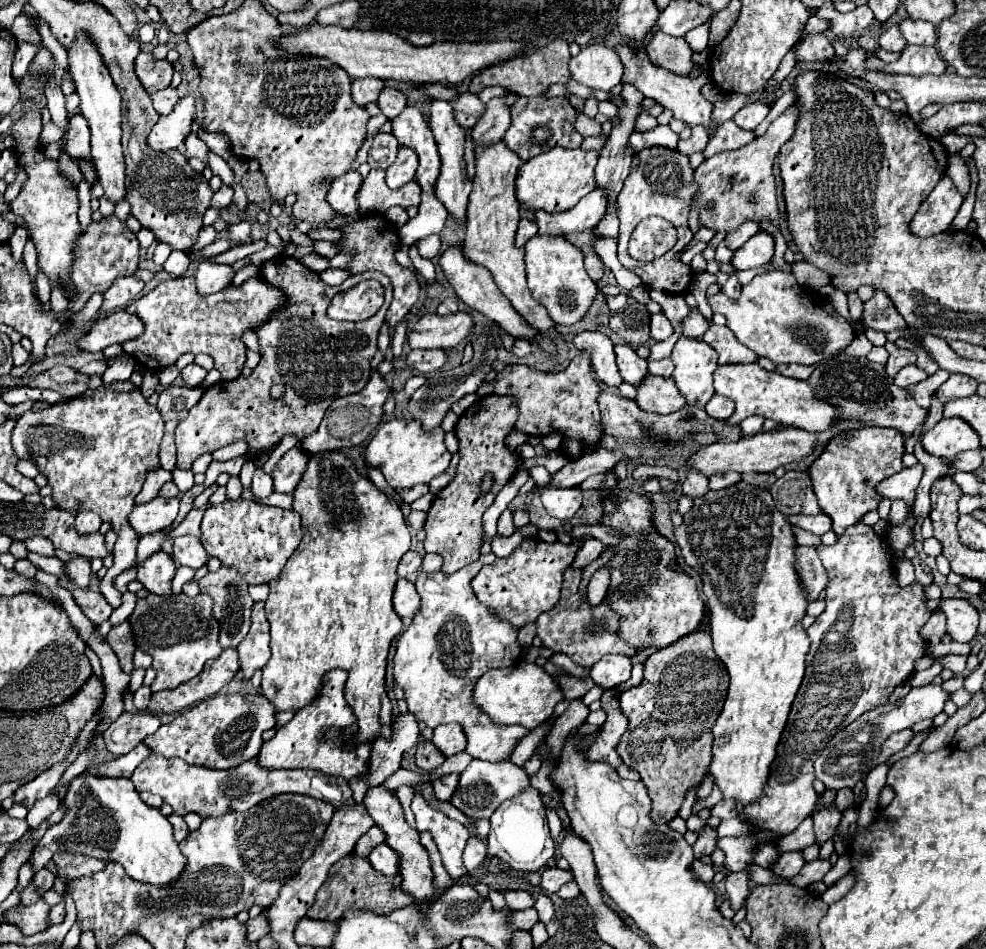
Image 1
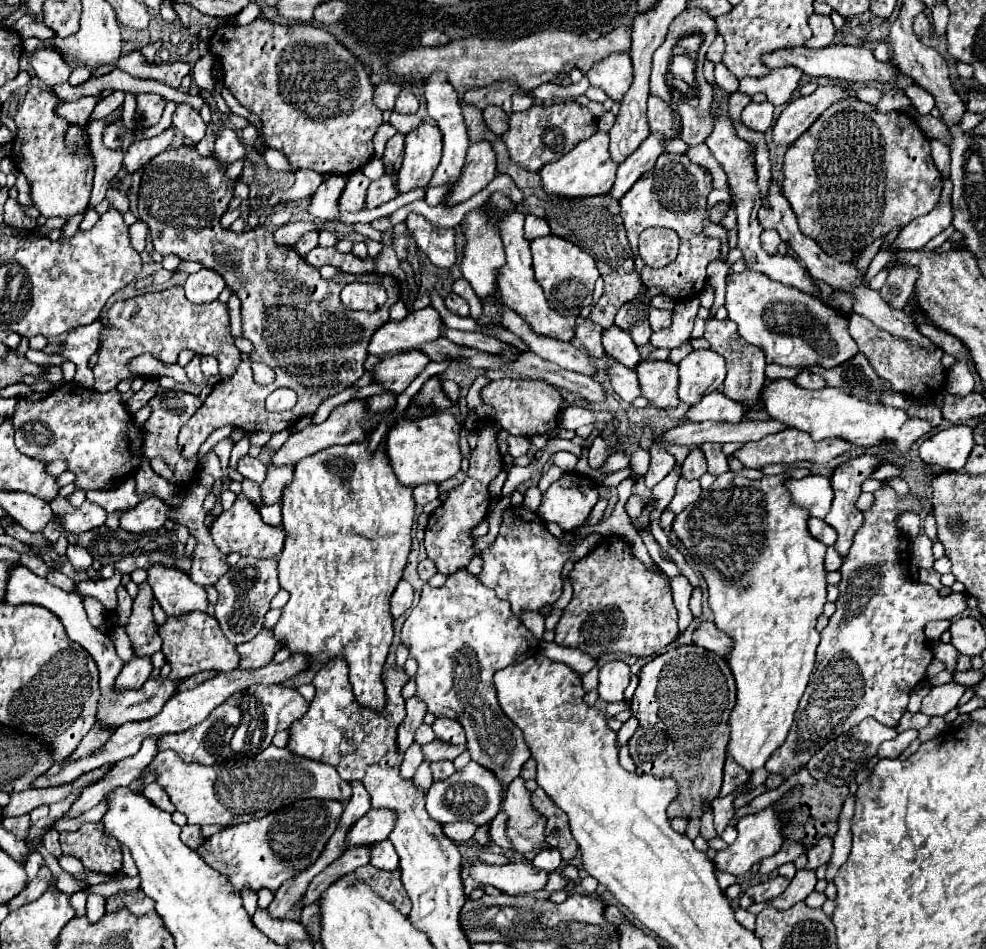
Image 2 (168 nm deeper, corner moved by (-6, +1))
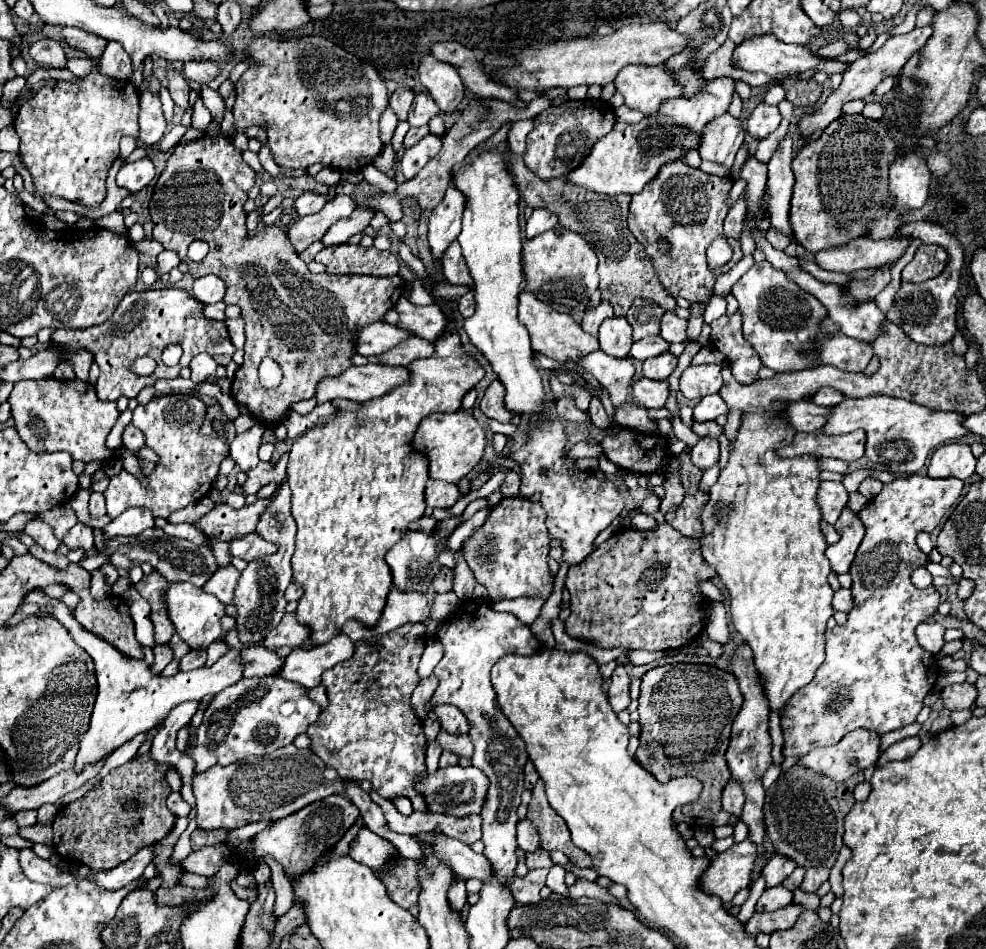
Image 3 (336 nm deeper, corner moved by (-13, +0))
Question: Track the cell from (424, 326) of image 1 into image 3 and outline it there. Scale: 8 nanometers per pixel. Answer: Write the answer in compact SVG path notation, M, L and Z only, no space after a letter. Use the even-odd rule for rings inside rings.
M372 322L372 324L364 326L364 330L360 330L360 334L356 334L356 354L366 356L366 358L374 358L410 336L412 336L410 332L400 330L392 324Z

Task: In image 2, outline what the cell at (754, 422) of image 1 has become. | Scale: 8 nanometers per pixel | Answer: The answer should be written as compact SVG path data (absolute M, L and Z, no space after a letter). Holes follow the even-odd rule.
M711 319L705 327L705 335L703 335L709 343L711 349L715 353L719 353L721 357L725 357L727 361L727 377L725 377L725 395L731 397L735 401L745 401L745 403L754 411L759 411L762 407L757 403L761 385L767 381L765 377L765 355L761 353L761 349L749 345L739 333L737 333L737 325L729 319L719 321L719 319Z

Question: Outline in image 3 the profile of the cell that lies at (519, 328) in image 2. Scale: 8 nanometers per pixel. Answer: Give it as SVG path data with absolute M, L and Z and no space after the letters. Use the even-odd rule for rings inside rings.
M596 350L584 356L578 364L586 368L610 392L614 406L626 402L636 372L630 358L614 358L604 354L602 350Z

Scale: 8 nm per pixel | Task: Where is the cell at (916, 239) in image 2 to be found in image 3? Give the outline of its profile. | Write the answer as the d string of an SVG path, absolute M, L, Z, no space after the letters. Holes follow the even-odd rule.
M858 238L846 246L834 246L814 254L814 262L830 272L852 274L862 268L876 268L886 262L896 262L908 248L910 240L884 240L874 242L870 238Z

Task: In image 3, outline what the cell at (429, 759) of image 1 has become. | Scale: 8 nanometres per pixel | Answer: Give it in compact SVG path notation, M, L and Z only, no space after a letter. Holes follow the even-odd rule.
M440 730L438 734L438 742L444 750L450 750L458 756L472 756L472 740L468 734L448 734L446 730Z

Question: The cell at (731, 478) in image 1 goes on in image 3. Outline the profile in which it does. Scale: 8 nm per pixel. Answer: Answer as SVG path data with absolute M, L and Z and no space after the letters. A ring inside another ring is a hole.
M694 422L694 424L692 424L692 432L694 432L696 436L700 436L700 438L704 438L704 436L718 438L720 432L722 432L722 428L720 428L716 422Z

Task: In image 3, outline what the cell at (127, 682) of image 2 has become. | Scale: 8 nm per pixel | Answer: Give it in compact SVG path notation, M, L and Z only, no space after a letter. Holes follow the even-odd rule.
M158 644L158 646L154 648L154 656L156 656L156 662L154 662L154 666L152 666L150 670L152 670L154 674L160 674L160 672L172 662L174 652L172 652L170 644Z

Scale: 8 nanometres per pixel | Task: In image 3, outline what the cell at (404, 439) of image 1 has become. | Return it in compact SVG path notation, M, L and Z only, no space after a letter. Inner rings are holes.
M458 410L452 414L432 414L422 420L414 438L414 446L418 450L424 448L424 452L428 454L432 480L458 484L482 460L486 448L486 434L484 426L470 412Z

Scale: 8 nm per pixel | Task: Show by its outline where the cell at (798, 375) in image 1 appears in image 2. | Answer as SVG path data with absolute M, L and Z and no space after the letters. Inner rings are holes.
M801 369L801 371L797 373L795 381L797 381L797 385L801 385L801 387L805 387L805 389L821 389L821 387L825 387L823 377L819 377L819 375L815 375L815 373L807 371L807 369Z

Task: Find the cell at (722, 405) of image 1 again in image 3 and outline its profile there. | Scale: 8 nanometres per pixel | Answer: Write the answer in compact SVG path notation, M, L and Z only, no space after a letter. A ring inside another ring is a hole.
M710 394L704 396L696 406L694 406L694 418L698 422L706 422L706 420L716 420L720 414L726 414L728 406L722 402L722 398L718 394Z

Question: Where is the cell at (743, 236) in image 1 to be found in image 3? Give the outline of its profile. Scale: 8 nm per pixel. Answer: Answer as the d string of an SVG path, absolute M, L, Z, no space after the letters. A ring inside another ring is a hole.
M786 136L774 156L768 162L768 190L770 190L770 222L780 232L792 238L788 214L790 214L790 196L794 186L794 174L792 174L792 138Z

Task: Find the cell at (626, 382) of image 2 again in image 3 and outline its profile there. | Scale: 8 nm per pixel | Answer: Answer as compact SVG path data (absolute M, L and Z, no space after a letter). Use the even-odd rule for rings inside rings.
M636 380L632 384L632 400L644 408L664 408L668 400L668 380Z

